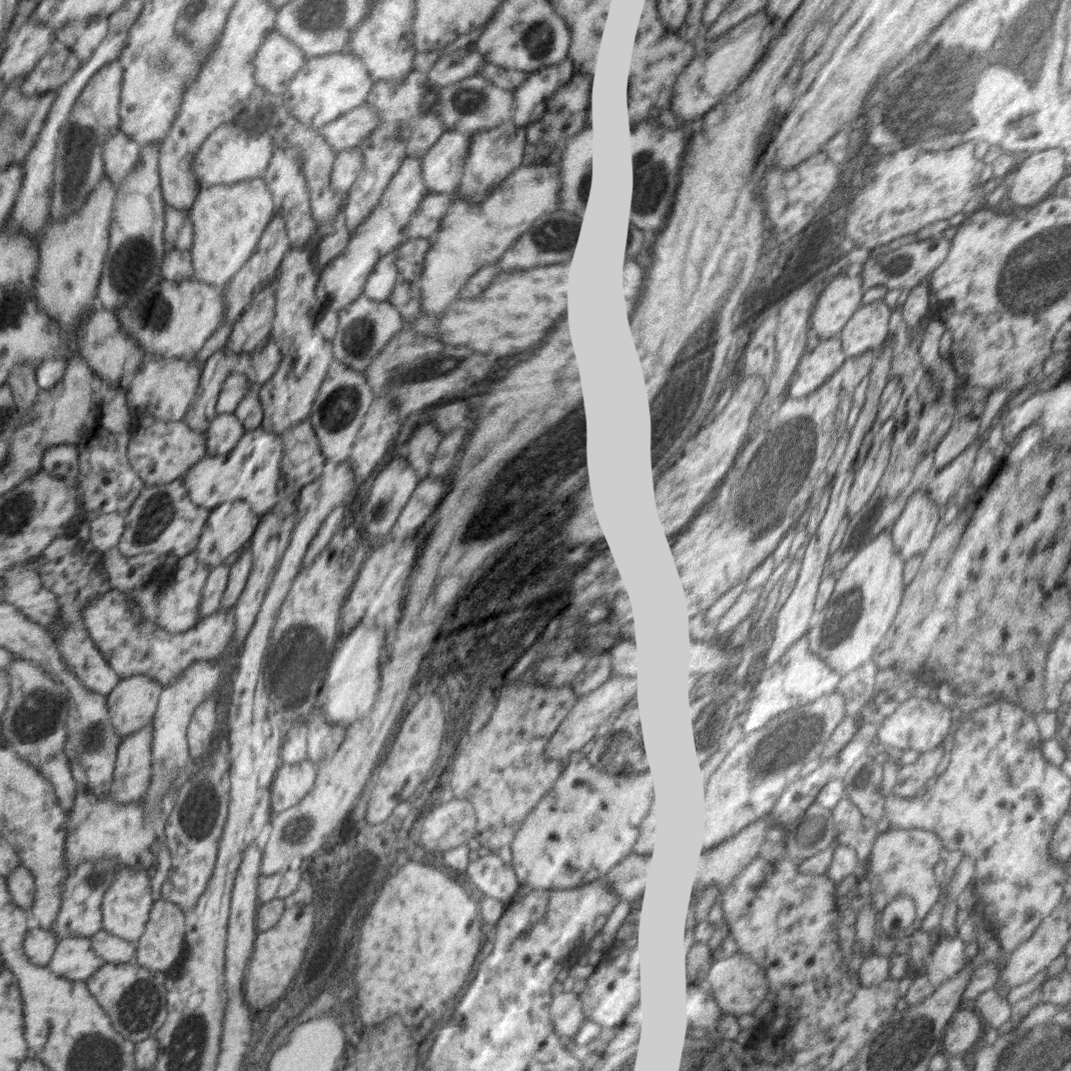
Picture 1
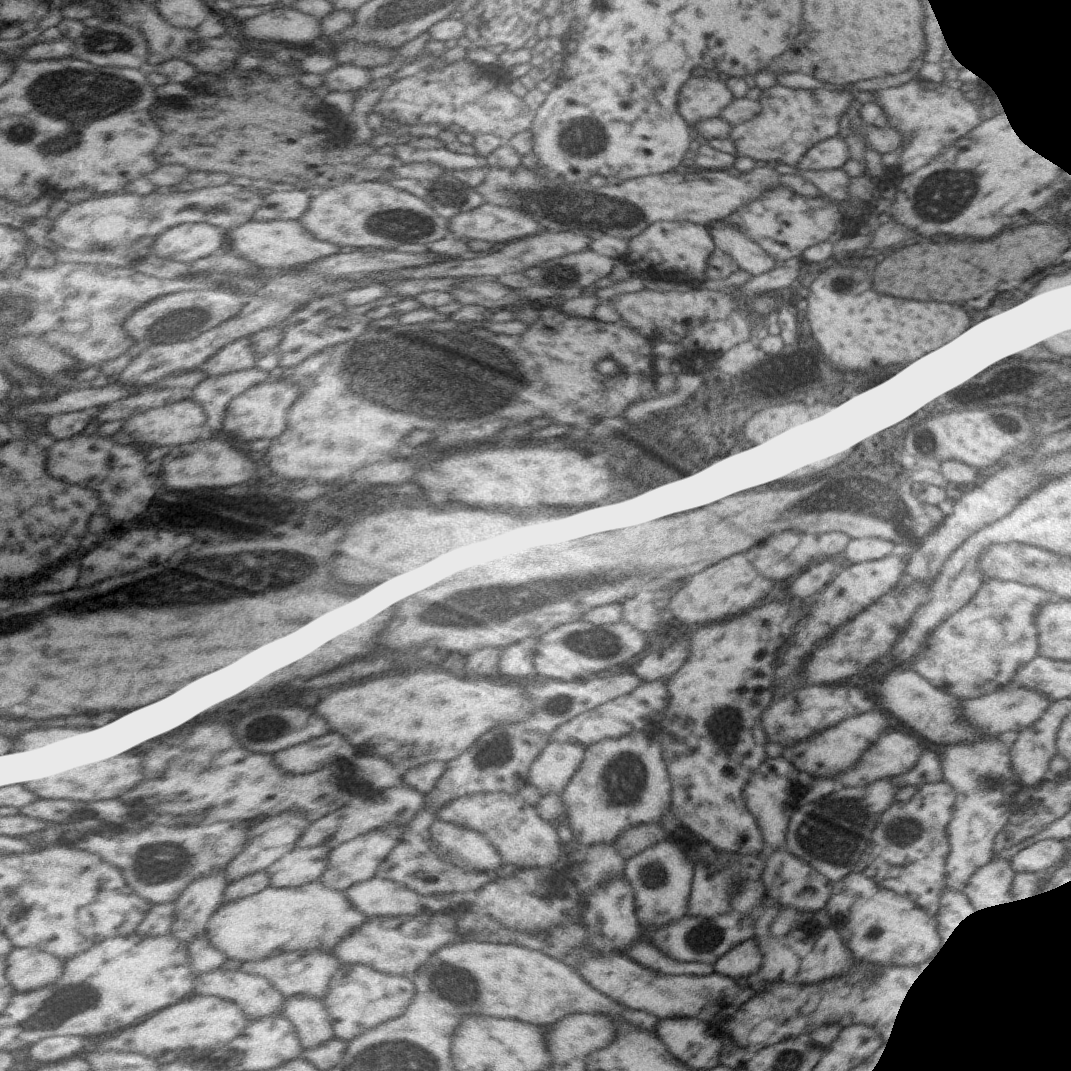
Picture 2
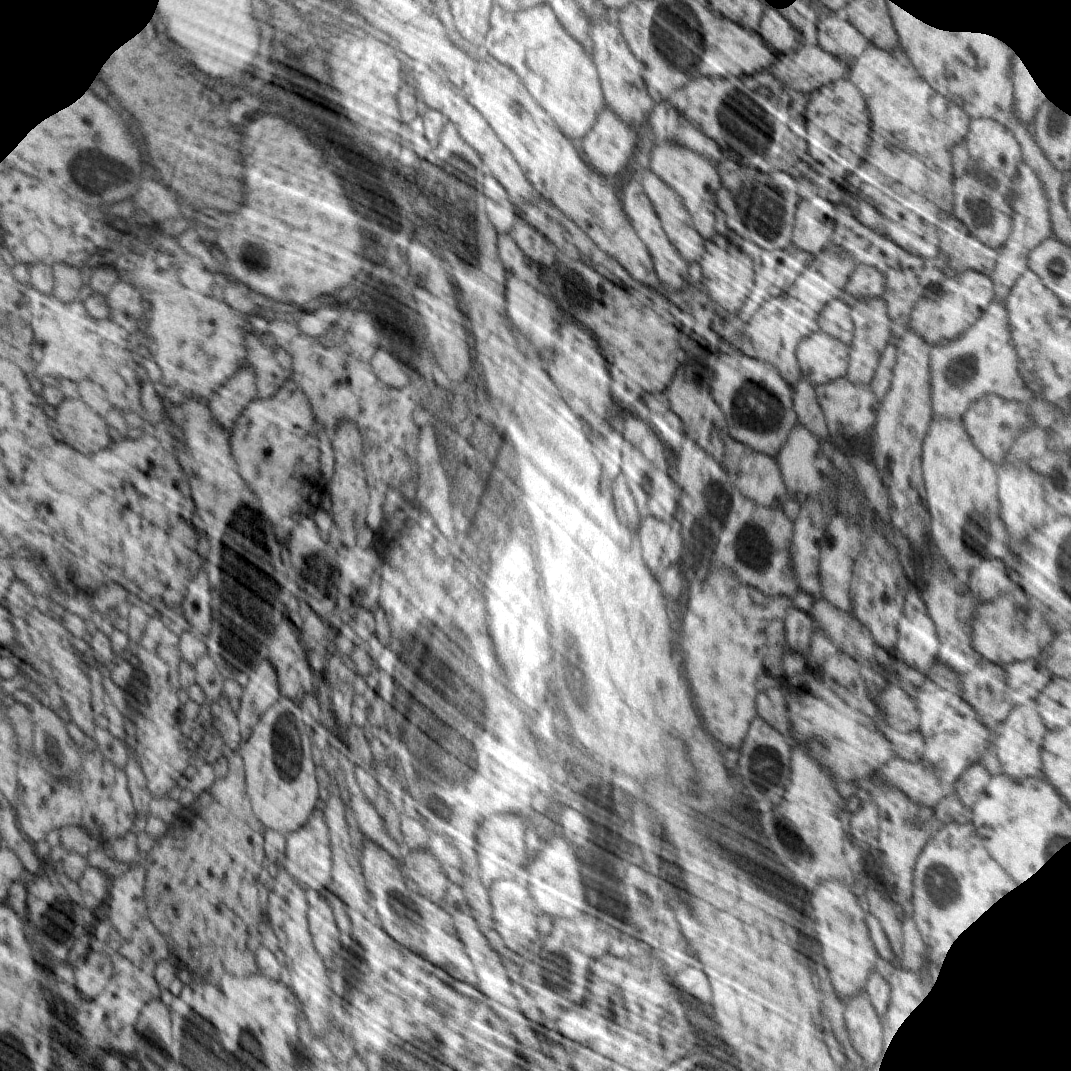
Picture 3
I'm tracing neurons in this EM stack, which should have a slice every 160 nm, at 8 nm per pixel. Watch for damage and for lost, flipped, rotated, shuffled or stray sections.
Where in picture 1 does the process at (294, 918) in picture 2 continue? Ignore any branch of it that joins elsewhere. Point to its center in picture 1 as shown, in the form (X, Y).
(474, 105)

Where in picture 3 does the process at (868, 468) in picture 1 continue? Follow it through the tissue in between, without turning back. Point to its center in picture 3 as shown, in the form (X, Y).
(394, 904)

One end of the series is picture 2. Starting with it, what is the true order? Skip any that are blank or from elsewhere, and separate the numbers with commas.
2, 3, 1

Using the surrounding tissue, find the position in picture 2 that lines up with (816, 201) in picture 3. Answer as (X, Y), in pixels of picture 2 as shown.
(822, 891)

